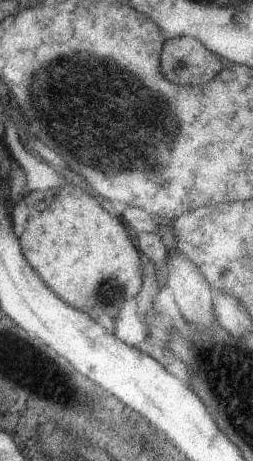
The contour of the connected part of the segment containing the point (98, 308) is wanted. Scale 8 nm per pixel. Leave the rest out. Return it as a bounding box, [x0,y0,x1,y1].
[18,185,143,320]

